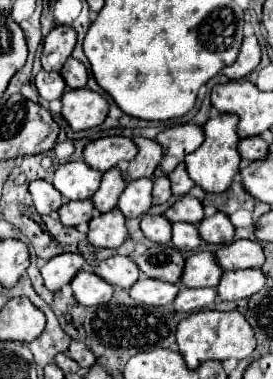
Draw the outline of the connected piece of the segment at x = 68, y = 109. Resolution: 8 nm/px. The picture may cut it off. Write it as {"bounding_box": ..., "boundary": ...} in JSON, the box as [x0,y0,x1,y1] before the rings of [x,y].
{"bounding_box":[62,89,108,131],"boundary":[[[66,89],[62,95],[62,117],[74,131],[98,127],[108,115],[106,99],[90,89]]]}

